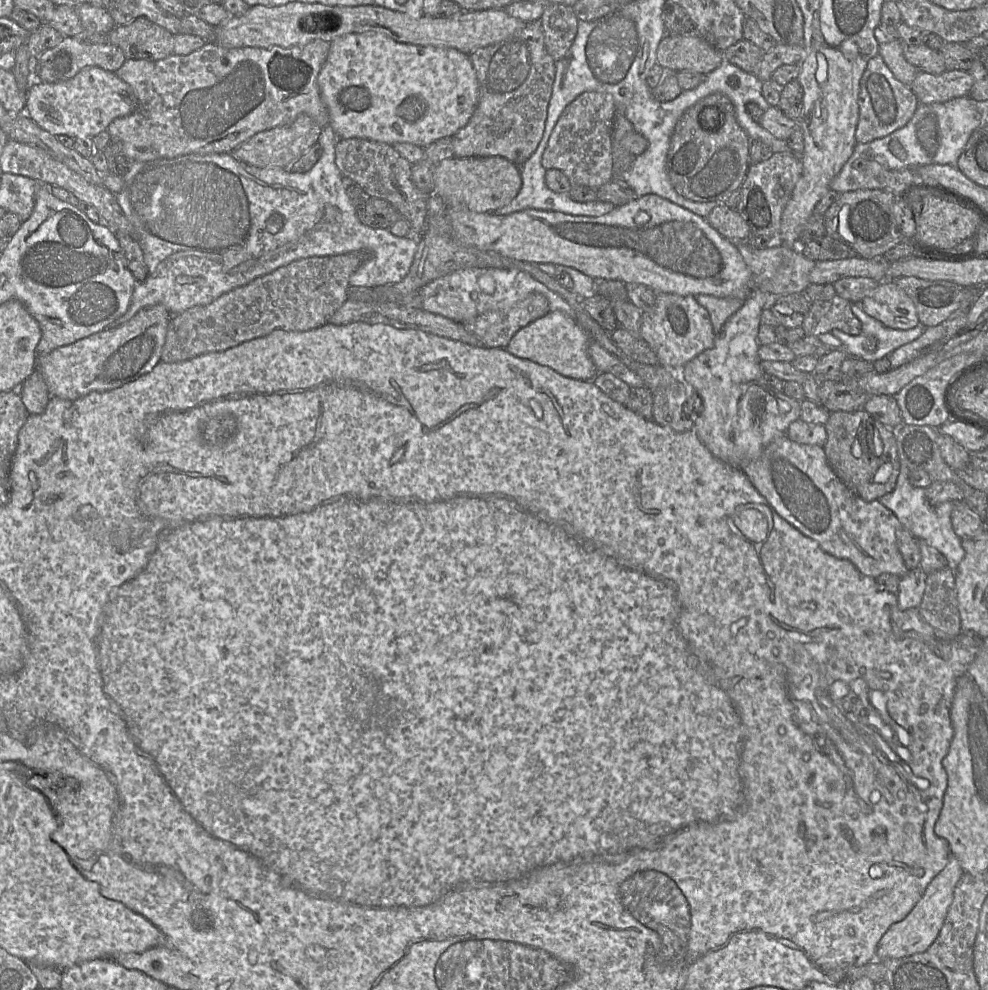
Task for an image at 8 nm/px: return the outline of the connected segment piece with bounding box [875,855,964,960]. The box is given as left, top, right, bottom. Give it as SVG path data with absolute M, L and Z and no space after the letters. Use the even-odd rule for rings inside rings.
M951 855L946 866L929 883L911 912L903 920L892 924L882 936L877 945L875 960L907 957L928 949L939 935L953 901L954 889L963 873L959 861Z

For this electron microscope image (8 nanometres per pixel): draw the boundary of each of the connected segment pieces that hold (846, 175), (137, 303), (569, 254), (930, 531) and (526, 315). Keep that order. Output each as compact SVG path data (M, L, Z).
M856 143L851 157L844 164L841 171L831 181L830 190L841 194L858 189L880 189L879 175L882 172L882 165L872 157L872 154L868 153L863 155L861 150L864 148L865 146L862 146L862 143Z
M327 124L319 137L322 147L322 156L317 163L307 172L291 172L288 168L279 167L256 167L233 157L231 153L220 154L186 154L179 156L179 159L172 161L160 161L149 164L149 171L138 173L129 183L126 183L121 192L116 195L117 201L125 216L135 228L136 240L140 244L144 260L148 268L148 276L143 282L138 282L133 290L132 299L127 311L115 321L110 323L105 329L116 328L129 321L141 308L161 304L174 316L184 312L194 306L206 305L220 297L221 295L241 286L244 286L254 279L269 274L276 269L286 266L293 261L313 257L345 254L358 250L368 250L371 258L363 262L359 268L351 275L349 282L351 287L375 287L390 285L401 281L409 272L415 253L418 248L419 233L411 230L407 236L398 237L386 228L372 228L363 224L357 216L357 208L352 203L347 194L347 180L343 177L335 161L335 148L338 136Z
M647 194L602 216L575 216L562 212L526 209L509 215L476 213L465 207L449 207L448 217L456 238L464 245L497 252L508 258L572 267L594 280L643 284L655 293L681 296L711 295L747 299L756 289L753 275L733 242L693 212L655 194Z
M901 464L895 488L890 493L881 496L878 501L897 517L901 526L913 537L937 549L947 559L948 565L955 569L965 555L961 545L962 539L954 532L951 523L951 512L955 502L932 506L925 496L925 489L915 487L909 482L910 472L905 465Z
M532 293L507 310L489 311L479 315L472 321L462 324L480 339L483 346L489 348L505 348L521 328L545 316L549 311L548 299L540 293Z

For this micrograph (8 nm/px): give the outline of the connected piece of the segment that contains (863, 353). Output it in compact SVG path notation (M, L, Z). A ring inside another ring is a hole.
M851 303L850 308L853 315L861 322L861 332L858 335L850 335L833 329L830 333L842 342L842 348L847 356L871 363L887 357L895 349L914 341L926 329L921 323L909 330L889 328L869 316L860 303Z

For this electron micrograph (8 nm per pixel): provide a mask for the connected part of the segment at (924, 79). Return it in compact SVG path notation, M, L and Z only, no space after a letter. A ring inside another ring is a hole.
M949 70L939 75L918 71L910 88L919 103L932 104L969 96L972 86L969 71Z

